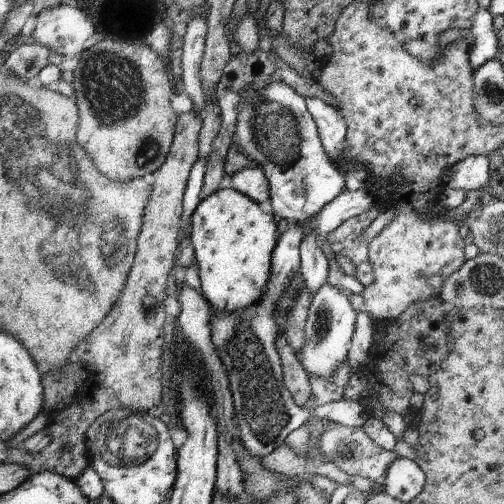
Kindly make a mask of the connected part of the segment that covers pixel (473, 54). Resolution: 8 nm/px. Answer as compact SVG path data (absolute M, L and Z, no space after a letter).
M480 7L470 28L474 36L474 44L469 50L469 61L475 70L485 62L496 58L499 54L497 34L494 33L493 18L490 11Z

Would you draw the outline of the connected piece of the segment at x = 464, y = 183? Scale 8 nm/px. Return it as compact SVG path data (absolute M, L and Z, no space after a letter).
M470 155L447 170L445 184L451 189L463 191L482 190L489 180L489 158L486 155Z

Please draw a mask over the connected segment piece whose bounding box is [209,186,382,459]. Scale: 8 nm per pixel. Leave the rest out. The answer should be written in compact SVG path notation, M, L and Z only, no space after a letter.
M369 186L355 191L342 191L323 208L323 212L312 223L288 226L288 230L280 237L279 246L274 250L267 291L263 292L257 303L234 312L218 312L212 307L209 308L211 339L228 375L233 400L231 408L235 410L239 440L251 457L263 459L270 455L285 444L284 440L290 432L312 419L311 408L297 405L287 389L283 380L282 356L277 344L281 332L276 320L277 309L281 297L287 294L287 289L291 286L291 280L301 271L302 257L299 246L303 236L308 231L316 231L322 236L329 235L345 220L381 205L381 197Z

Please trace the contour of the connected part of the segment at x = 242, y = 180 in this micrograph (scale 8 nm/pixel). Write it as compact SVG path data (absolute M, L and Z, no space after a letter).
M248 167L226 177L225 184L251 197L252 200L266 202L270 199L269 182L261 169Z

